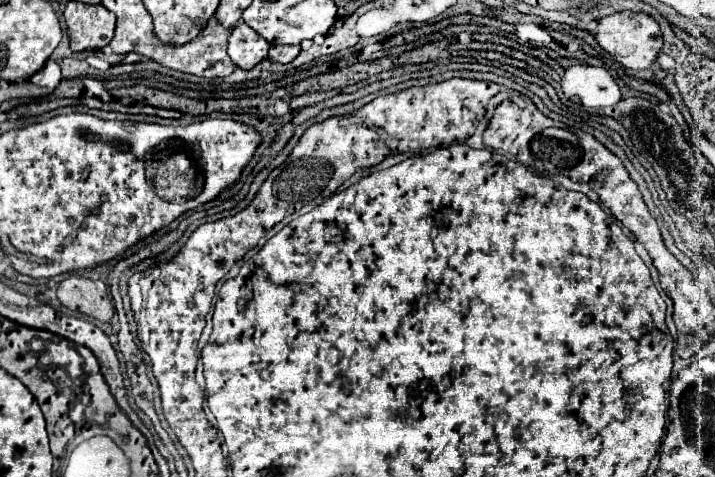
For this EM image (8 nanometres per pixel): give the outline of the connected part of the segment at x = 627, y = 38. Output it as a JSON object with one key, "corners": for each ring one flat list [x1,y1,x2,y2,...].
{"corners":[[630,10,600,18,594,38,608,54,612,54,622,66,626,66,630,70,644,70,644,68,652,66,662,48,662,32,660,32,658,24,654,22,654,18,650,18,646,14,630,12]]}

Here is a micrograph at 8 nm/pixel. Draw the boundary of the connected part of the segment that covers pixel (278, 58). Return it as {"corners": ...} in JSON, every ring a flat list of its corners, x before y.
{"corners":[[270,46,270,52,268,52,268,58,272,62,282,62,282,64,288,64,292,62,300,52,300,46]]}

